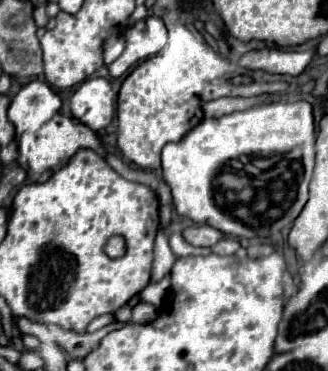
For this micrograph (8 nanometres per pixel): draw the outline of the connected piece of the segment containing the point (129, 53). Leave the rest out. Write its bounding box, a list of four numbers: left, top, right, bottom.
[107,16,167,78]

